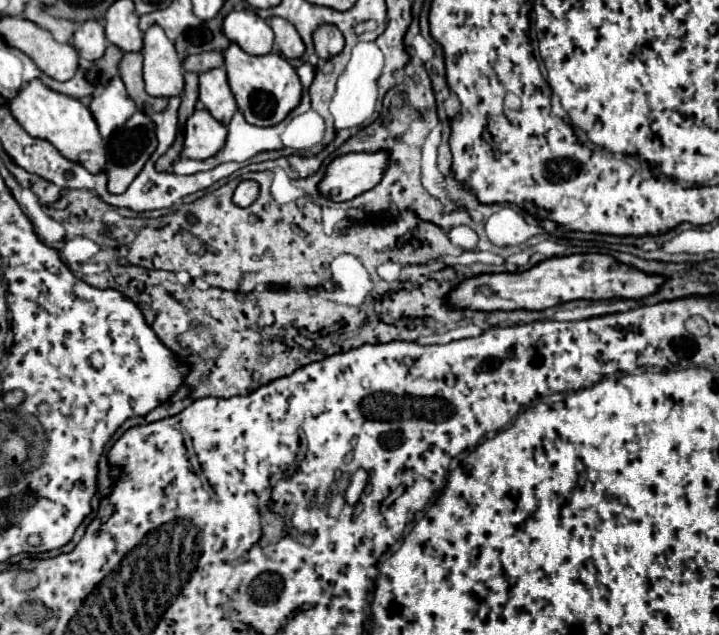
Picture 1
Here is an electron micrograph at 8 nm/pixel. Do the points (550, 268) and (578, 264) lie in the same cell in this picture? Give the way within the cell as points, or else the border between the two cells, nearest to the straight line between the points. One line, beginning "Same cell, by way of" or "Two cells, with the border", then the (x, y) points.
Same cell, by way of (564, 264)

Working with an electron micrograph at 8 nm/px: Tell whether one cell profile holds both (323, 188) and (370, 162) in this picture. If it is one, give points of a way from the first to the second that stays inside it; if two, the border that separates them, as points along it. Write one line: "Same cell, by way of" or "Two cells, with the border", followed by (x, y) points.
Same cell, by way of (347, 177)

